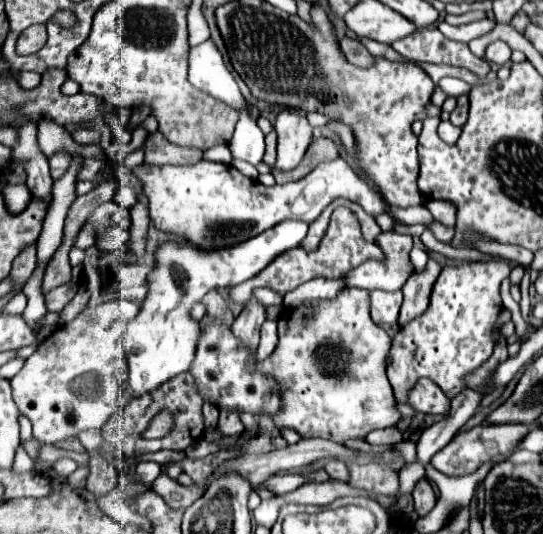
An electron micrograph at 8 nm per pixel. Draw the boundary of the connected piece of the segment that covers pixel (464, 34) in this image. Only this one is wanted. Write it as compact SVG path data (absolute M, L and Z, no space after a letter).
M488 18L470 22L470 24L464 24L464 26L450 26L448 22L438 22L438 30L446 38L456 40L456 42L470 42L474 38L480 38L482 36L482 28L488 28Z

